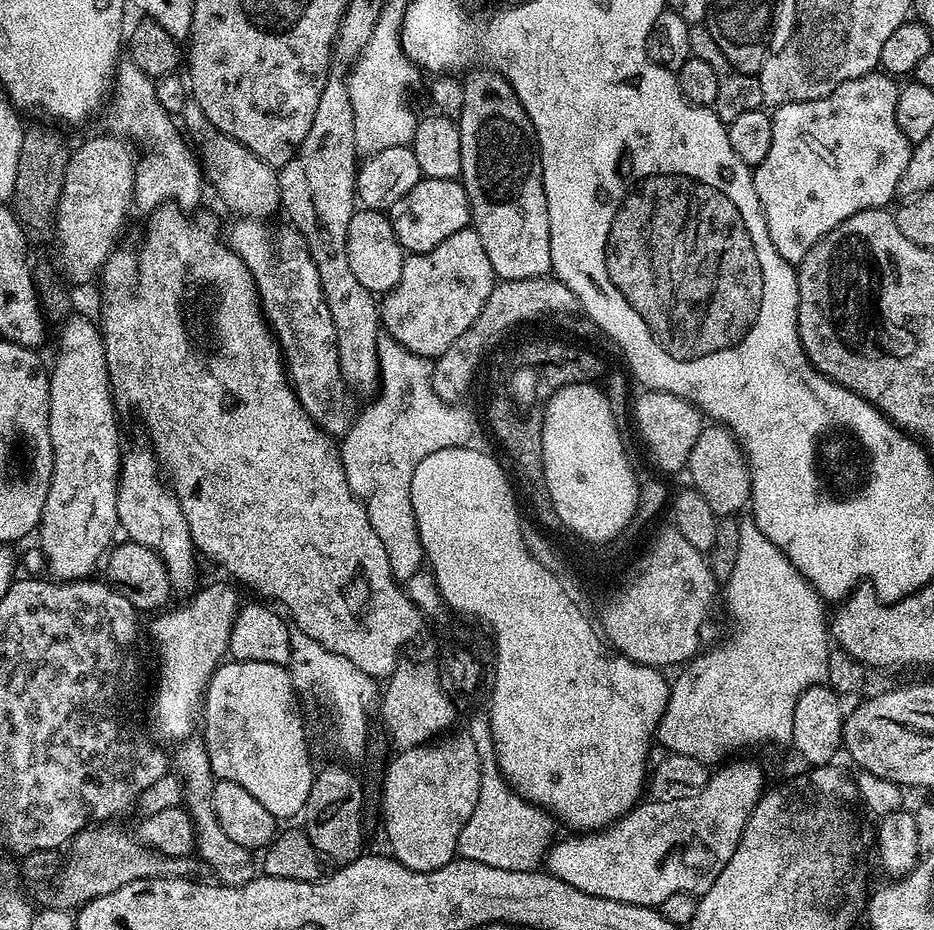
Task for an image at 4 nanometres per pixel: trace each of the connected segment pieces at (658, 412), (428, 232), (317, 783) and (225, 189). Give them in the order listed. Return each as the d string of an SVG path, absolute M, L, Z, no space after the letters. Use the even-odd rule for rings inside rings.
M651 390L641 391L641 396L635 397L630 408L630 416L636 419L636 428L640 431L640 440L648 447L652 460L664 472L683 473L688 467L690 450L694 450L694 442L698 442L698 434L705 428L706 420L699 408L681 396L675 396L669 392L653 392Z
M422 178L405 196L398 198L398 202L394 202L392 207L387 209L386 215L392 223L396 240L408 254L434 250L438 242L446 242L450 234L458 234L458 230L467 228L470 224L468 195L459 179Z
M332 764L315 773L303 810L308 821L302 824L302 828L307 832L312 845L320 851L321 857L329 861L337 860L335 863L343 866L359 858L365 851L364 820L360 817L363 812L364 788L360 785L359 778L350 769Z
M221 133L208 137L202 157L209 183L214 184L225 204L244 218L269 219L281 207L279 175L241 143Z

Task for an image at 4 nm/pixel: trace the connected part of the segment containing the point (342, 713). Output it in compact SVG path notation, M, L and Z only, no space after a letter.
M289 625L291 656L287 670L294 686L300 690L309 682L319 686L335 714L336 732L334 734L339 746L352 758L363 756L368 744L370 712L378 700L377 681L365 671L359 670L350 658L344 658L332 650L326 649L320 642L310 638L305 631L296 625Z

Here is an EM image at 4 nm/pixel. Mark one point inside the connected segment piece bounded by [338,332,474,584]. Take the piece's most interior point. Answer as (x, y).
(408, 421)

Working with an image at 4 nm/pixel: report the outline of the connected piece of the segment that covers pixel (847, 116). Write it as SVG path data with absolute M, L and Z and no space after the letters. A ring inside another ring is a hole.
M873 70L867 72L865 76L854 78L850 82L842 82L842 86L838 86L830 94L826 94L822 98L787 104L786 106L775 109L775 111L771 113L774 138L770 142L770 154L766 154L766 158L763 162L755 165L752 181L754 182L754 190L760 199L760 205L764 211L766 226L770 230L770 242L774 242L774 250L778 250L778 254L782 254L782 258L786 258L788 264L799 266L806 258L806 254L810 254L810 250L814 245L816 245L826 233L830 230L834 230L834 226L846 222L846 218L850 218L854 214L858 214L867 208L882 208L891 205L892 195L894 197L897 195L900 179L906 170L906 166L910 162L913 150L913 145L906 138L906 134L902 134L902 130L898 126L896 111L898 110L899 93L900 88L893 77L885 74L883 71Z

